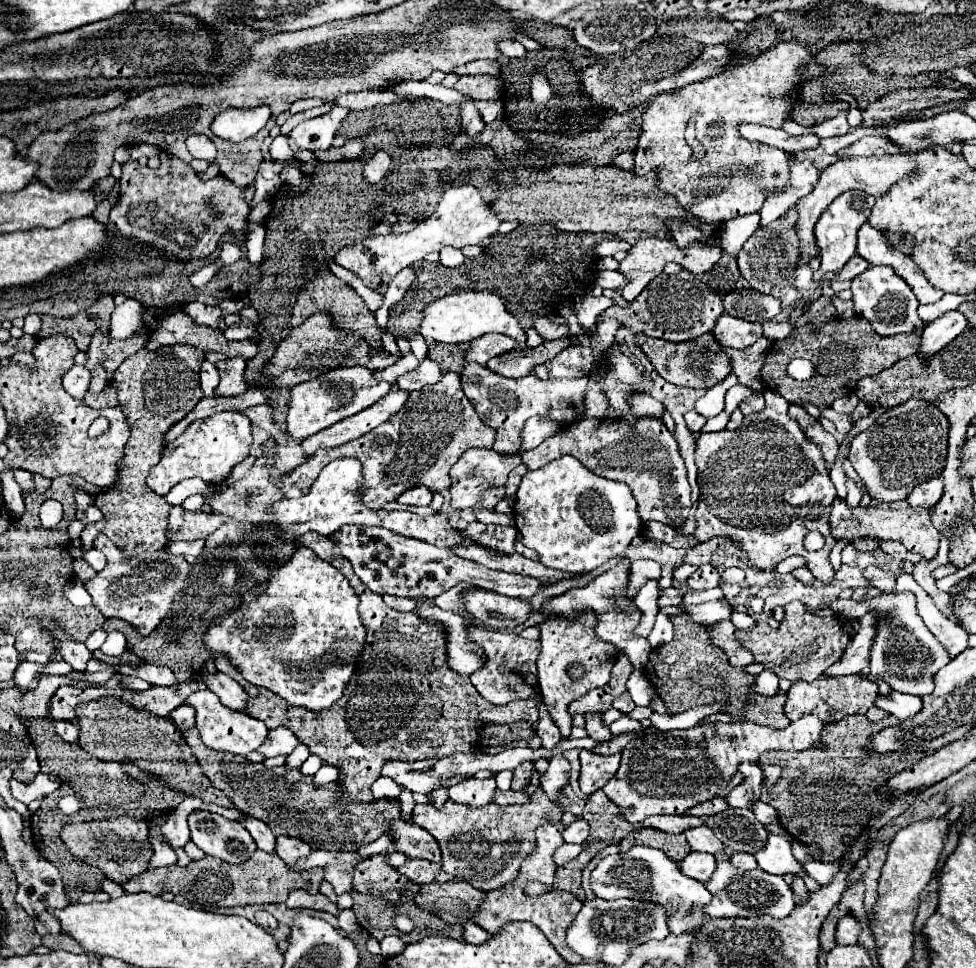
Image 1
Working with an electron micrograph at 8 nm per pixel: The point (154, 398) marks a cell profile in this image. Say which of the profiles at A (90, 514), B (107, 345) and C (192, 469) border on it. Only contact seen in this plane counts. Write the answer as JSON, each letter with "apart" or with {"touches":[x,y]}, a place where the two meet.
{"A":{"touches":[101,511]},"B":{"touches":[123,361]},"C":{"touches":[148,475]}}

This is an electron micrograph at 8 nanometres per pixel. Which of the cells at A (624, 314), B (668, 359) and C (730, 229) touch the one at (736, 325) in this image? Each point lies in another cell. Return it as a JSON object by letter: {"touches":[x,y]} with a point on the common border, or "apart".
{"A":{"touches":[716,321]},"B":{"touches":[716,339]},"C":"apart"}

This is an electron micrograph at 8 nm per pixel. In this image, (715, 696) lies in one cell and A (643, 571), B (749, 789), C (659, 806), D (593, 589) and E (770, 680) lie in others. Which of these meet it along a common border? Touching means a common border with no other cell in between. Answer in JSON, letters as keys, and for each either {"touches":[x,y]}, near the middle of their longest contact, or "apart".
{"A":"apart","B":"apart","C":{"touches":[766,725]},"D":{"touches":[647,660]},"E":{"touches":[760,693]}}

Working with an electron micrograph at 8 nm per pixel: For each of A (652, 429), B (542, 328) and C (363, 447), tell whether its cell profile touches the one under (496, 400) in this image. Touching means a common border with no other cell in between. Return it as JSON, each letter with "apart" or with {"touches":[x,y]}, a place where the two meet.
{"A":{"touches":[573,422]},"B":"apart","C":{"touches":[476,411]}}

